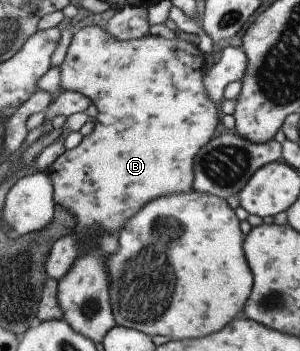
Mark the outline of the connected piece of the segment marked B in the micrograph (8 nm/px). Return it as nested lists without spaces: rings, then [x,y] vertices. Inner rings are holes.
[[[92,25],[81,28],[72,36],[65,59],[60,66],[60,85],[65,90],[73,90],[89,97],[97,107],[98,114],[95,117],[94,130],[89,135],[84,136],[82,142],[77,147],[66,150],[61,157],[58,157],[51,167],[47,167],[45,173],[54,181],[56,203],[67,208],[76,217],[77,227],[75,232],[83,244],[87,244],[88,240],[97,241],[102,234],[118,237],[122,227],[126,225],[126,221],[136,211],[139,211],[141,207],[145,206],[147,202],[155,198],[173,194],[181,195],[193,191],[192,181],[195,154],[216,134],[215,127],[217,127],[221,116],[218,104],[208,100],[206,96],[202,77],[209,68],[204,61],[203,53],[199,51],[197,46],[193,46],[187,41],[178,39],[171,34],[150,33],[139,39],[119,41],[105,27]]]

